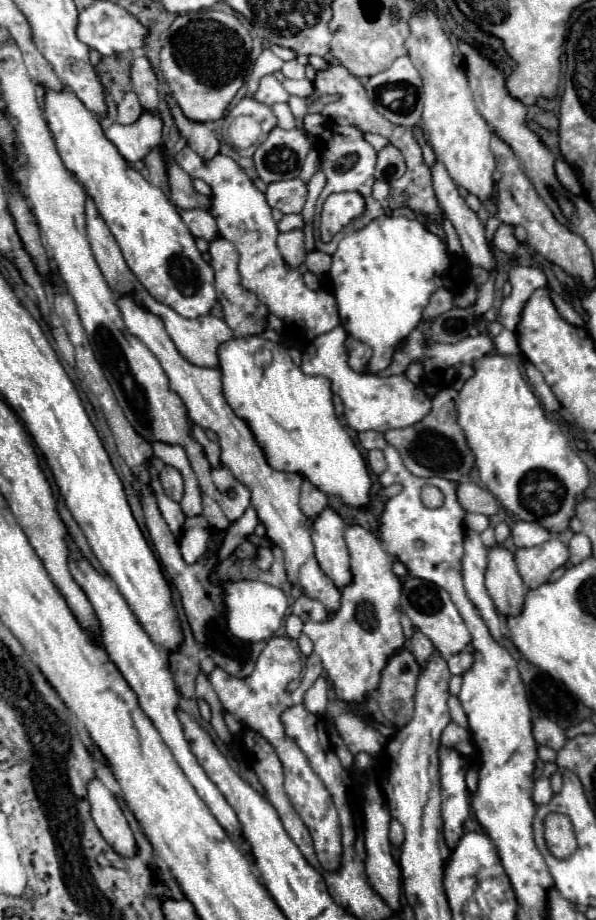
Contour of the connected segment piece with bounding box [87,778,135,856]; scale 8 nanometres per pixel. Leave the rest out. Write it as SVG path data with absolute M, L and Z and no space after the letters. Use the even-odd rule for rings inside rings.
M93 778L87 784L87 800L91 804L93 822L109 846L113 846L121 856L133 856L135 838L119 808L117 798L103 786L101 780Z

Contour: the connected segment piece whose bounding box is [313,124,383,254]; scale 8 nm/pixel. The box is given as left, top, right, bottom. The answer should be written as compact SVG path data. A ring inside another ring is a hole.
M331 124L323 140L325 140L325 142L323 142L323 148L325 148L325 152L329 154L329 160L333 160L333 162L323 162L323 172L325 172L325 176L327 176L327 184L325 184L325 188L323 188L323 192L321 192L319 200L317 200L317 206L315 206L313 236L315 236L315 248L317 248L317 250L321 250L321 252L325 252L325 254L333 254L333 252L337 250L339 240L341 240L345 234L349 234L349 230L341 230L341 232L335 234L333 240L327 242L327 244L321 242L321 238L319 238L319 208L321 208L321 204L325 202L325 198L327 198L331 192L359 192L359 194L365 198L365 212L363 212L363 216L359 216L357 220L353 220L355 230L361 228L361 226L365 226L365 224L369 224L373 218L381 216L381 214L383 214L383 208L381 208L381 204L379 204L375 198L371 198L371 186L373 186L373 182L375 182L377 152L375 152L375 148L365 140L365 134L363 134L361 130L357 130L357 128L353 128L353 126Z

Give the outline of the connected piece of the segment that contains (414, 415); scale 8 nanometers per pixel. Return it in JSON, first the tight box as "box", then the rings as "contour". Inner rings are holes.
{"box":[301,326,431,432],"contour":[[[337,326],[331,332],[317,336],[303,352],[301,370],[305,374],[325,376],[331,380],[331,390],[343,400],[345,420],[355,432],[365,432],[365,430],[387,432],[389,428],[405,428],[421,422],[425,414],[429,414],[431,398],[425,392],[421,394],[413,386],[413,382],[409,382],[405,376],[379,378],[379,376],[357,374],[349,366],[349,352],[345,348],[345,340],[347,332],[343,330],[343,326]]]}

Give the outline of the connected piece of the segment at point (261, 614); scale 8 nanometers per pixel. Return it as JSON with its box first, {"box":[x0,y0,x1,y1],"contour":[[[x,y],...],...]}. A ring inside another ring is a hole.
{"box":[223,580,287,642],"contour":[[[241,580],[241,582],[225,582],[223,584],[223,606],[227,608],[227,628],[229,632],[245,642],[261,642],[273,638],[277,628],[281,626],[281,618],[287,612],[287,596],[283,590],[265,584],[265,582],[251,582],[251,580]]]}

